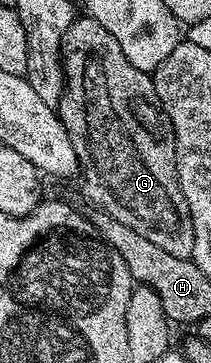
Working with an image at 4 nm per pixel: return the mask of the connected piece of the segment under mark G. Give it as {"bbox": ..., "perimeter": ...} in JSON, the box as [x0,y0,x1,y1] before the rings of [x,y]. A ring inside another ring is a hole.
{"bbox":[55,16,195,259],"perimeter":[[[88,16],[74,17],[73,23],[69,25],[69,29],[63,35],[61,57],[65,71],[65,90],[62,92],[61,100],[57,103],[55,109],[61,115],[61,123],[71,140],[71,148],[75,148],[82,192],[94,202],[92,205],[96,209],[102,210],[105,214],[110,214],[122,224],[127,224],[132,231],[139,232],[144,239],[151,240],[156,247],[163,248],[164,251],[169,252],[172,256],[192,259],[195,238],[191,228],[191,216],[187,208],[187,200],[183,196],[181,185],[179,184],[177,141],[175,140],[175,132],[169,123],[167,112],[159,104],[159,100],[155,96],[155,84],[152,77],[146,71],[135,68],[135,64],[131,64],[131,60],[127,60],[127,56],[123,56],[123,48],[119,48],[119,40],[115,40],[115,36],[111,36],[111,32],[107,32],[107,28],[103,28],[103,24],[99,24],[99,20]]]}

